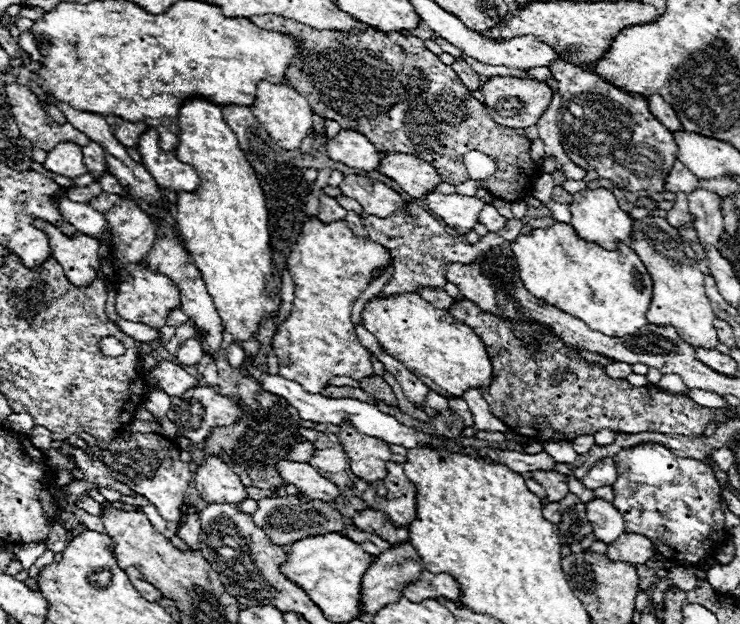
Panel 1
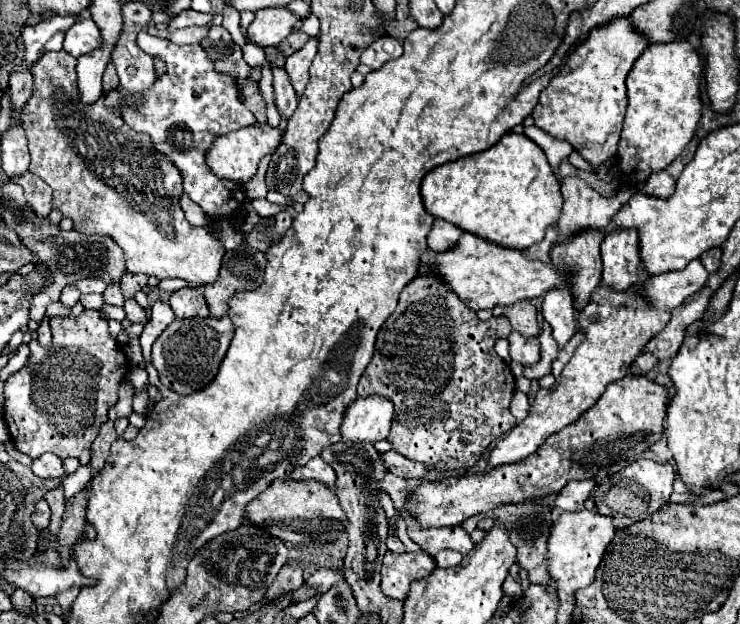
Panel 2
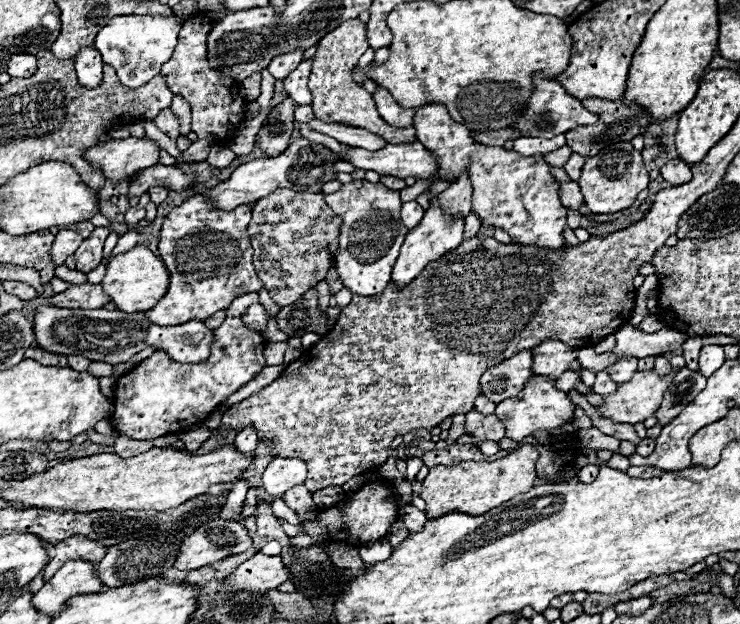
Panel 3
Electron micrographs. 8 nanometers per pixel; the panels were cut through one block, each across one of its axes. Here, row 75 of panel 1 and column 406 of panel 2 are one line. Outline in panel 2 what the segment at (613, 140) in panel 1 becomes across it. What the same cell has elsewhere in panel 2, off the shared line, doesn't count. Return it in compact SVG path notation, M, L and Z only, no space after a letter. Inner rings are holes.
M386 552L384 564L382 564L382 584L380 588L384 590L386 596L404 600L408 594L408 586L414 578L422 578L432 572L434 568L434 558L416 552L416 554L396 554L396 552Z

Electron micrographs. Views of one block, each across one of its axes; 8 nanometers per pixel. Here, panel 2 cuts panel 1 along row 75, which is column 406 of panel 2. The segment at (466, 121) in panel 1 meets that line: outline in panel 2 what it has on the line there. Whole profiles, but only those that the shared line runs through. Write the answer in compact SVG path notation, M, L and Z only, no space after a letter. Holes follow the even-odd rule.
M432 268L418 274L402 290L396 310L378 332L376 352L358 384L358 396L380 394L394 402L396 416L388 440L396 452L422 462L426 468L470 468L496 438L518 424L508 410L510 398L516 390L516 378L510 366L494 350L496 340L506 338L510 332L512 324L504 316L486 322L480 320L474 310L468 310L468 306L448 290L448 284Z

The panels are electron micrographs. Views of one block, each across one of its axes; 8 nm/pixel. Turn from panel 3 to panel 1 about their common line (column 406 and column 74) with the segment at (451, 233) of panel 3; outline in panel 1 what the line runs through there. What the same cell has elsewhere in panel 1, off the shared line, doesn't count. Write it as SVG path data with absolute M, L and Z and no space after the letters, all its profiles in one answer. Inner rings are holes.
M34 218L34 226L44 230L48 234L48 242L52 248L52 258L58 260L68 276L68 280L76 286L86 286L94 280L96 268L98 268L98 240L76 232L72 238L68 238L62 230L58 230L54 224Z

